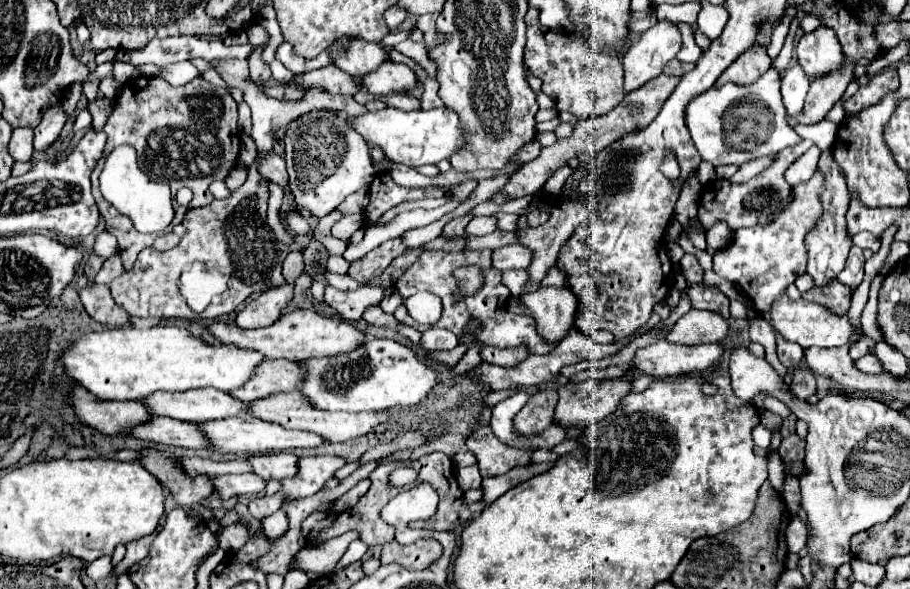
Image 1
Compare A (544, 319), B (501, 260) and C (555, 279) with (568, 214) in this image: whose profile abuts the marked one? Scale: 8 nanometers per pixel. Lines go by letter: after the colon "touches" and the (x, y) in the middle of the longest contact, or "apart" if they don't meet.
A: touches (531, 291)
B: touches (530, 249)
C: touches (546, 272)

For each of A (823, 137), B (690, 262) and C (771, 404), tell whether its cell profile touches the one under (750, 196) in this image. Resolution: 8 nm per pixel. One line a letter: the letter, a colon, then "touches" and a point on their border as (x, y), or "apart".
A: touches (811, 140)
B: apart
C: apart

